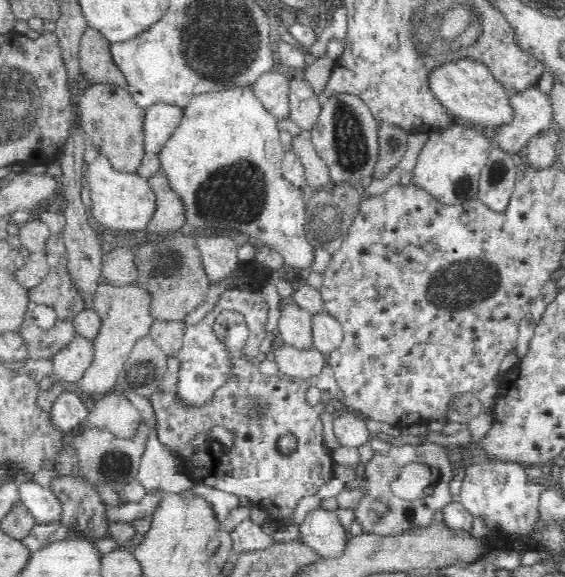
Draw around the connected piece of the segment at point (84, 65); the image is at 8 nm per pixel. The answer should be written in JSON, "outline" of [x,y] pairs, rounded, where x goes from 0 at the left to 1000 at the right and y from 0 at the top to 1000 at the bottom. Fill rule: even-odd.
{"outline":[[[154,49],[142,68],[140,114],[163,144],[225,151],[223,132],[196,97],[196,73],[170,50]]]}

